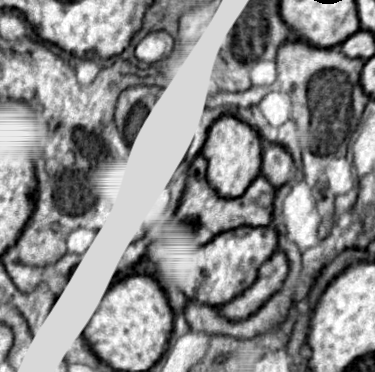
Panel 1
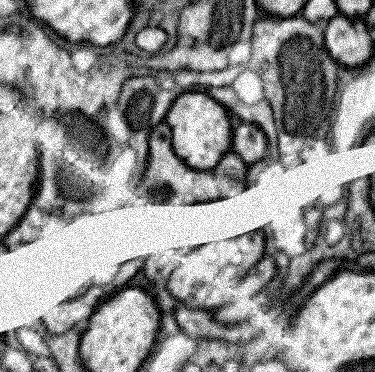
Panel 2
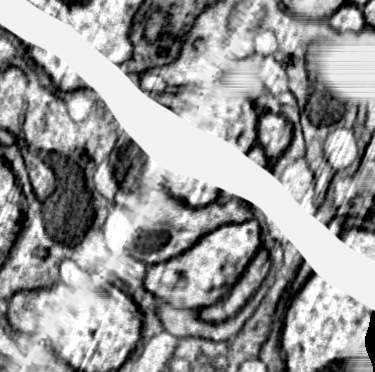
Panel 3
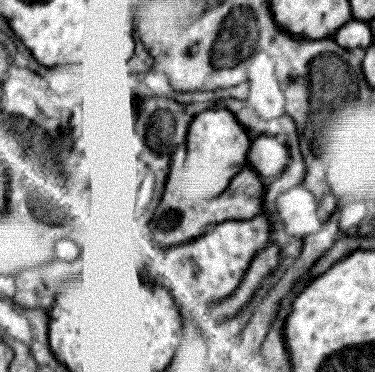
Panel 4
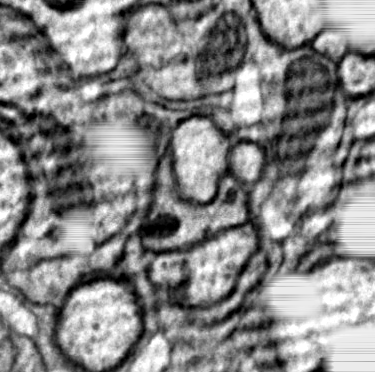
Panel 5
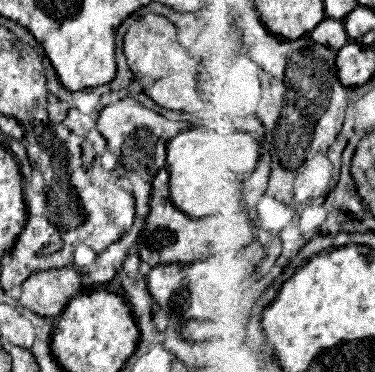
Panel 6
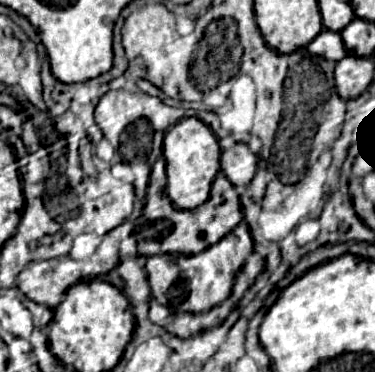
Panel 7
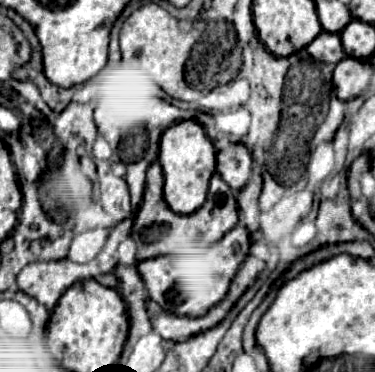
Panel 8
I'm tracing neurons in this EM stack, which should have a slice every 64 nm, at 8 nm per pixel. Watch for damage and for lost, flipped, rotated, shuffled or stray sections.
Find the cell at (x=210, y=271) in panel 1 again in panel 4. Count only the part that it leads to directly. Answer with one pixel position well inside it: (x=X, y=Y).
(x=208, y=269)

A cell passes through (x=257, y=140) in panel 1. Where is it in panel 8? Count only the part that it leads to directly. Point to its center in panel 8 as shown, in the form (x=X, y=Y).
(x=187, y=154)

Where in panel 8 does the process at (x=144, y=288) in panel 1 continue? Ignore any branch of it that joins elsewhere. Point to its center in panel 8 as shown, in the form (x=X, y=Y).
(x=88, y=331)

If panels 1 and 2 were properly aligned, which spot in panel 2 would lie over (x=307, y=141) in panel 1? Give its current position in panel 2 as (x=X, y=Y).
(x=284, y=121)

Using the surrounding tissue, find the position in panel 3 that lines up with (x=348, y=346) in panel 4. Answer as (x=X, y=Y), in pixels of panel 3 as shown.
(x=339, y=360)

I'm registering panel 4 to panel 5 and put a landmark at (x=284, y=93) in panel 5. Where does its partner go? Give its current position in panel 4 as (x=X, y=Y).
(x=304, y=88)

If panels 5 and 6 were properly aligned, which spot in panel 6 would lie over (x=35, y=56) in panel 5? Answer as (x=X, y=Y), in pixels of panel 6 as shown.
(x=35, y=67)

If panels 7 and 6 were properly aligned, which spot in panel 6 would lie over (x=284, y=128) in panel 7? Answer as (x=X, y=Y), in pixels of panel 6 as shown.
(x=284, y=117)

